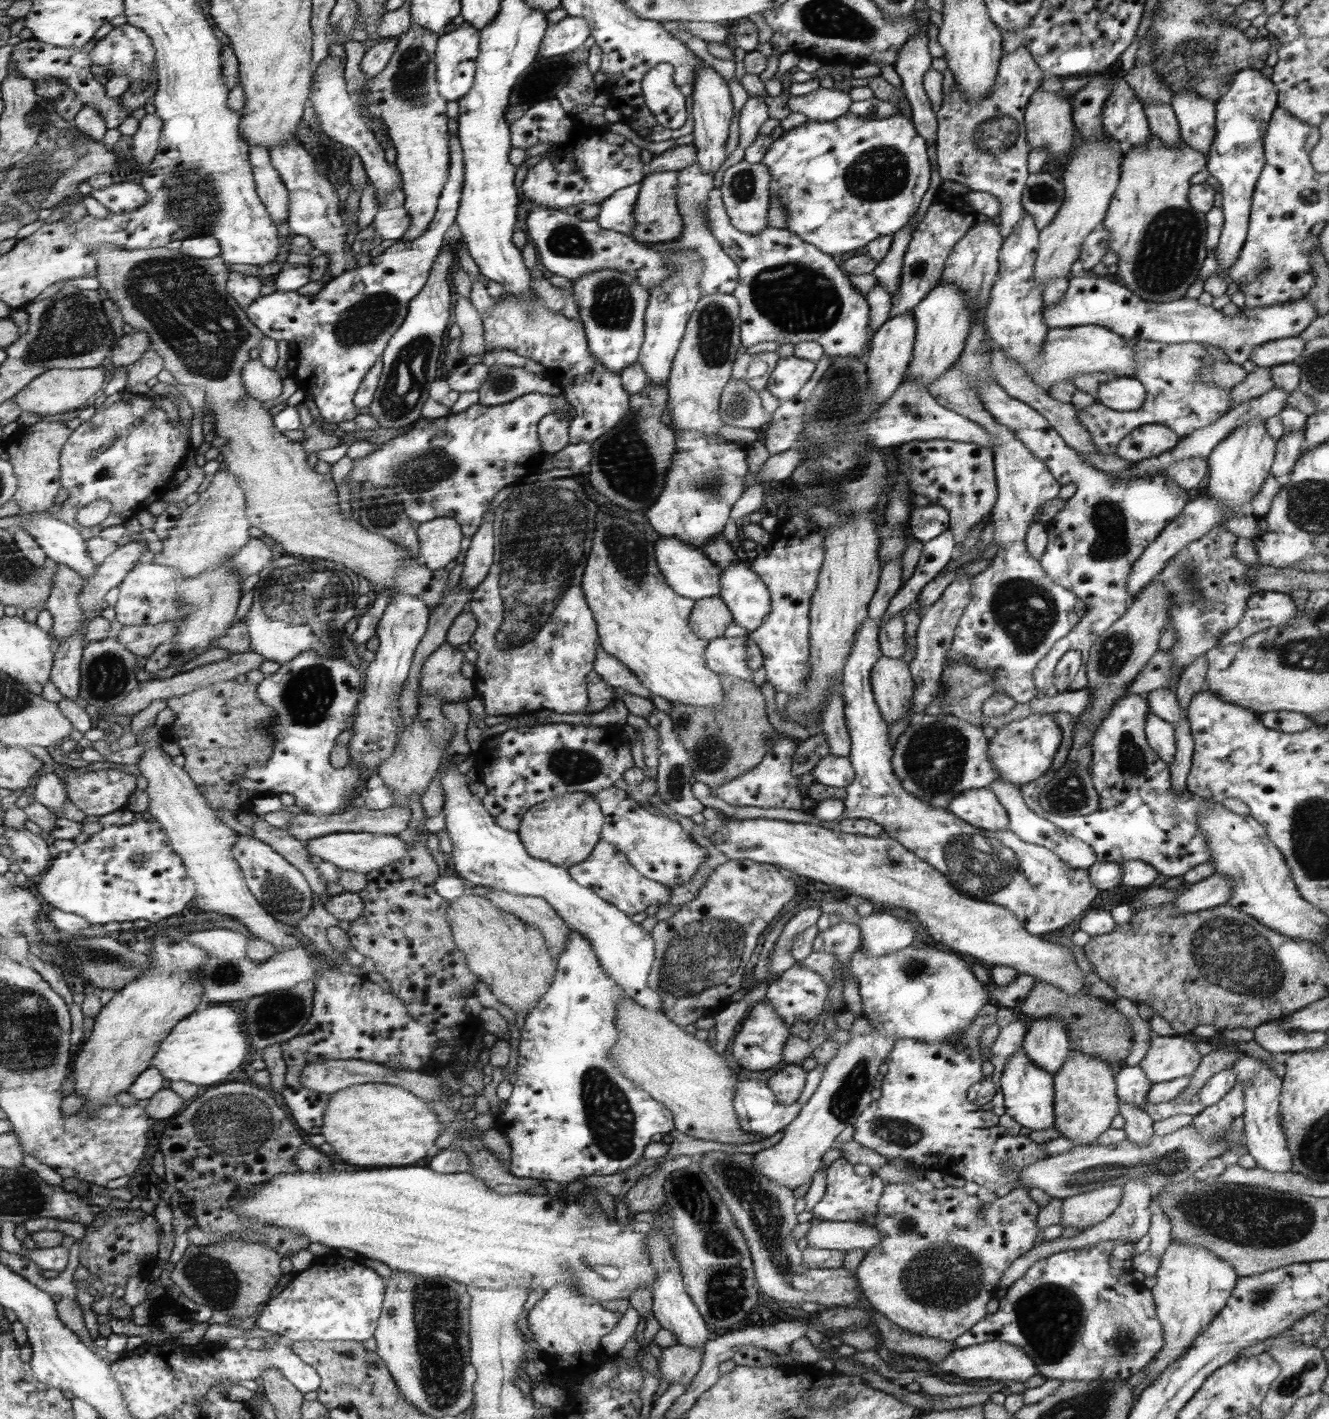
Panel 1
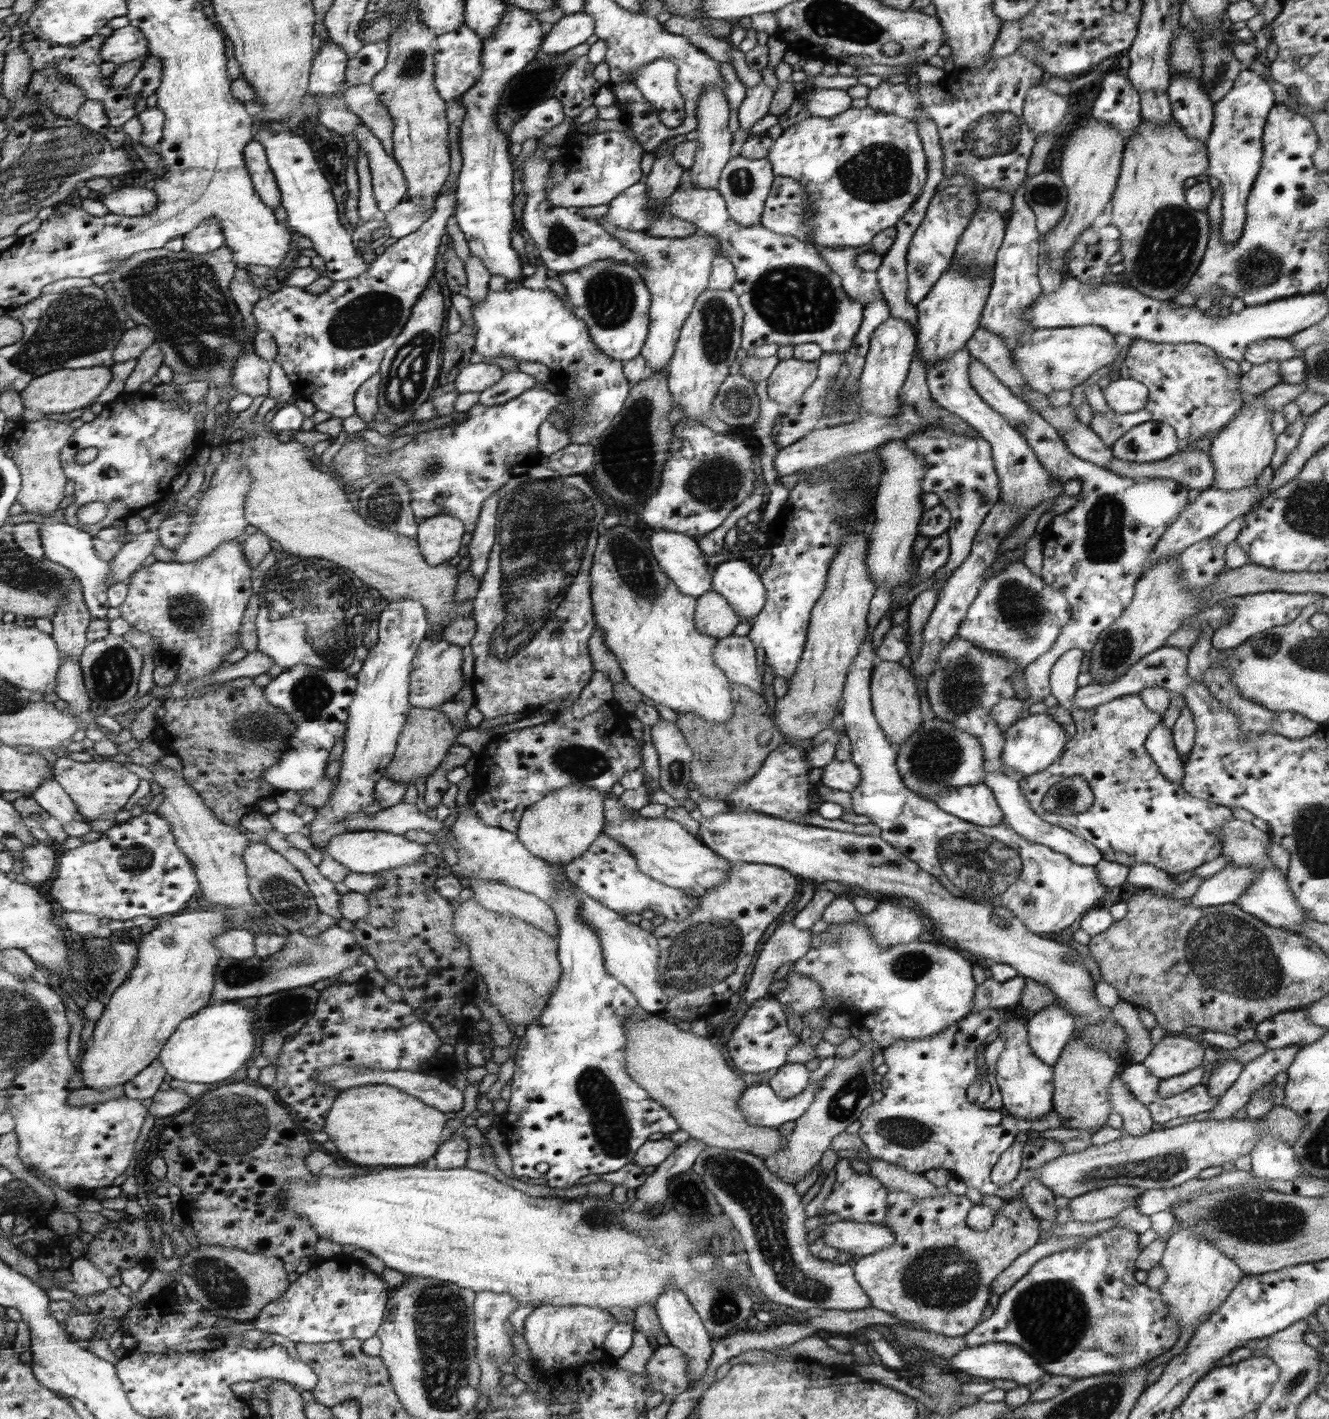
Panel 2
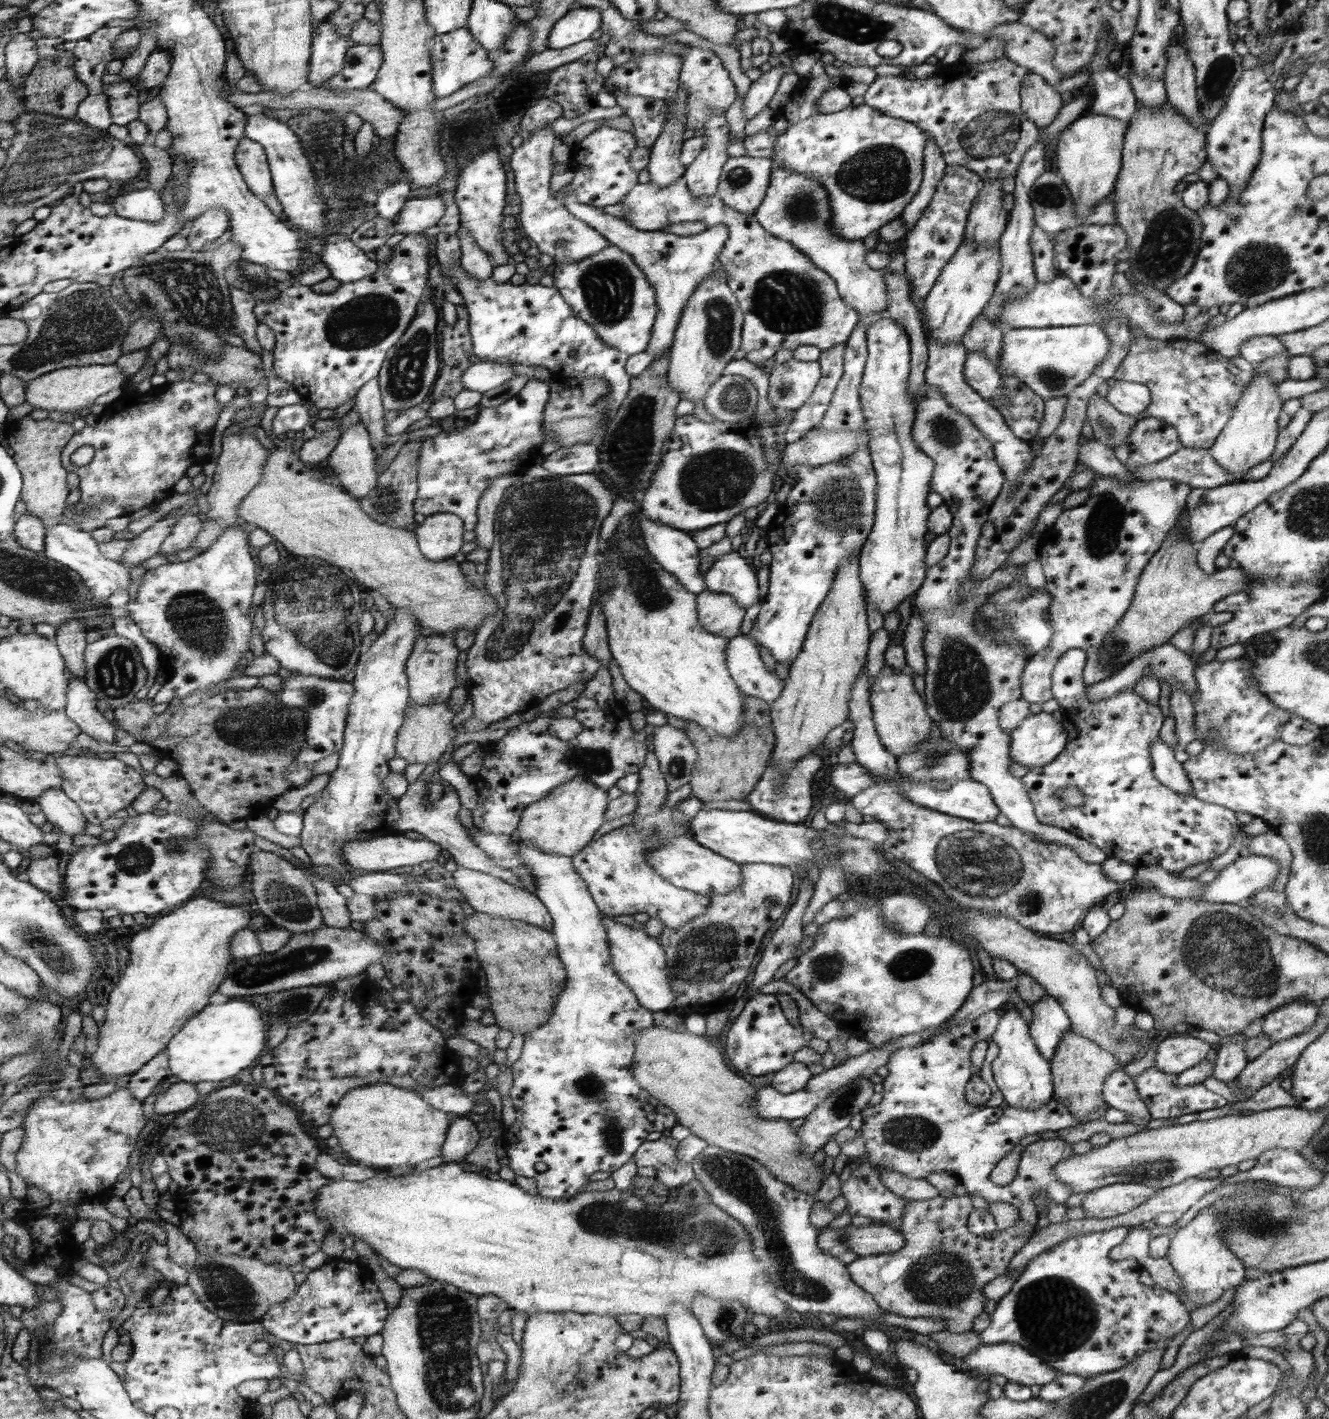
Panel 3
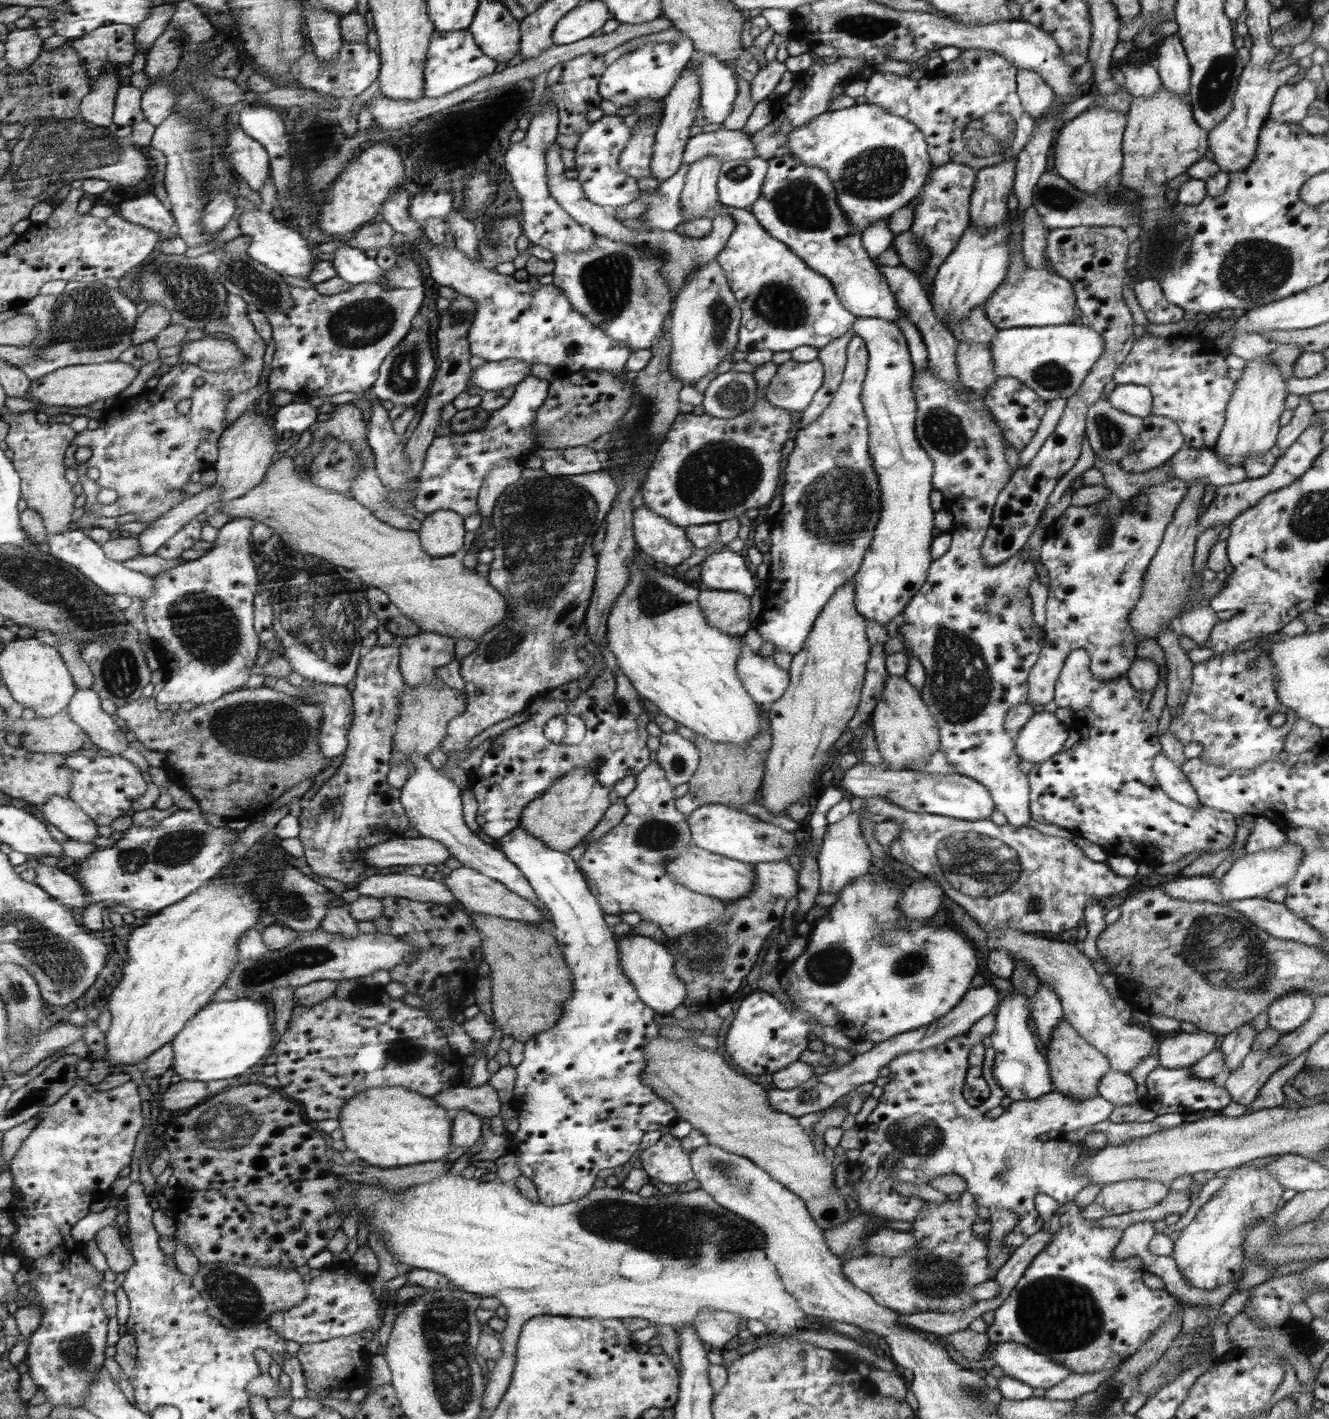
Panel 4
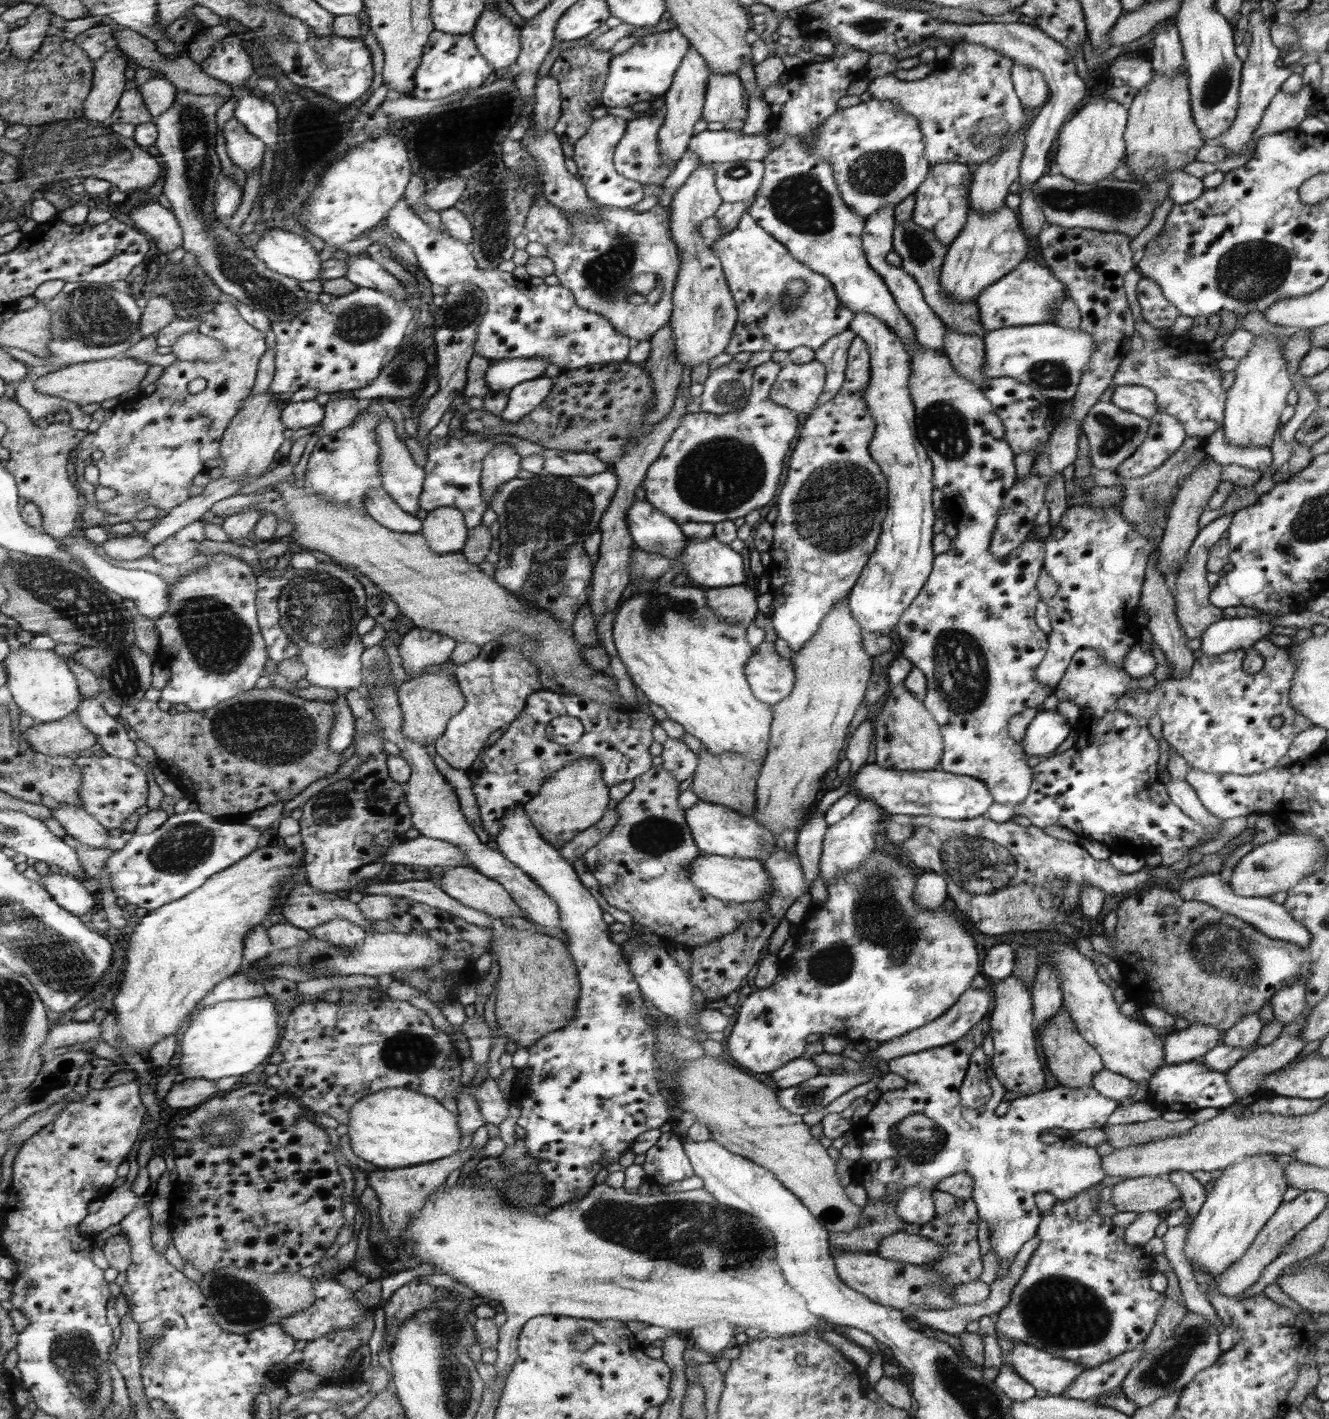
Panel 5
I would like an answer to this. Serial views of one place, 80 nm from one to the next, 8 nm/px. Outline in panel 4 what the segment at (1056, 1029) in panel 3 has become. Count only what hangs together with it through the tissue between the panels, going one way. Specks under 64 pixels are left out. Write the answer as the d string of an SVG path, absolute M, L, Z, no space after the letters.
M1039 981L1037 991L1027 999L1027 1003L1041 1042L1045 1050L1048 1050L1048 1042L1054 1034L1054 1028L1064 1020L1060 998L1048 983Z

